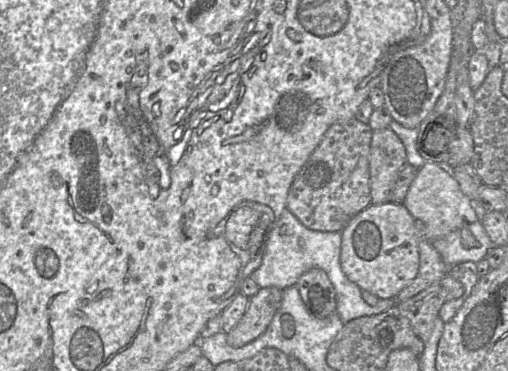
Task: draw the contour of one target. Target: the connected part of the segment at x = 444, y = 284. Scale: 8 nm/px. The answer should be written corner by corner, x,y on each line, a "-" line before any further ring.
448,274
417,295
397,302
400,313
409,320
415,334
426,342
434,328
442,305
461,297
463,285

